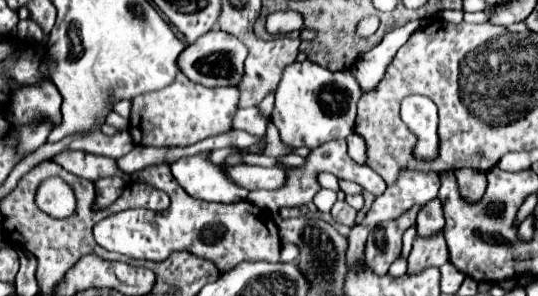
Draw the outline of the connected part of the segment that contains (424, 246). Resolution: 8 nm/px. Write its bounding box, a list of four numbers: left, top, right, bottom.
[406,233,448,275]

